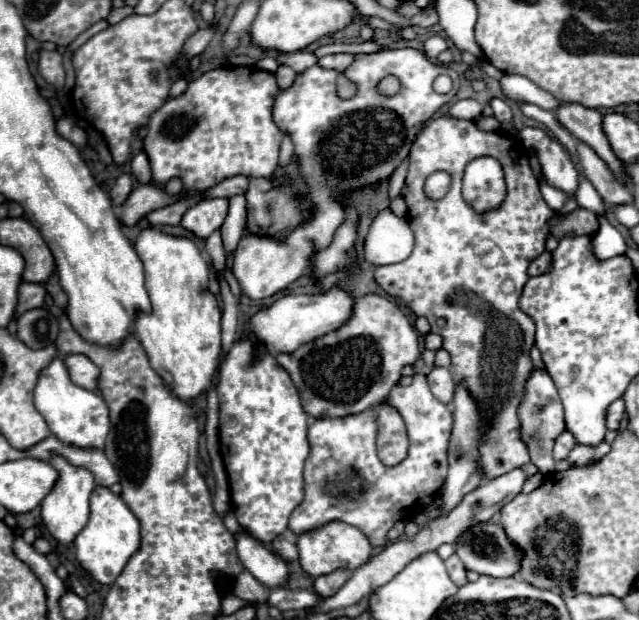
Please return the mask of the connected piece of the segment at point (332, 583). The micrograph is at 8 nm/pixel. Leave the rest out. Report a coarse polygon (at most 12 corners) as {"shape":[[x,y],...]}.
{"shape":[[332,571],[316,577],[314,589],[330,597],[346,583],[350,571]]}

